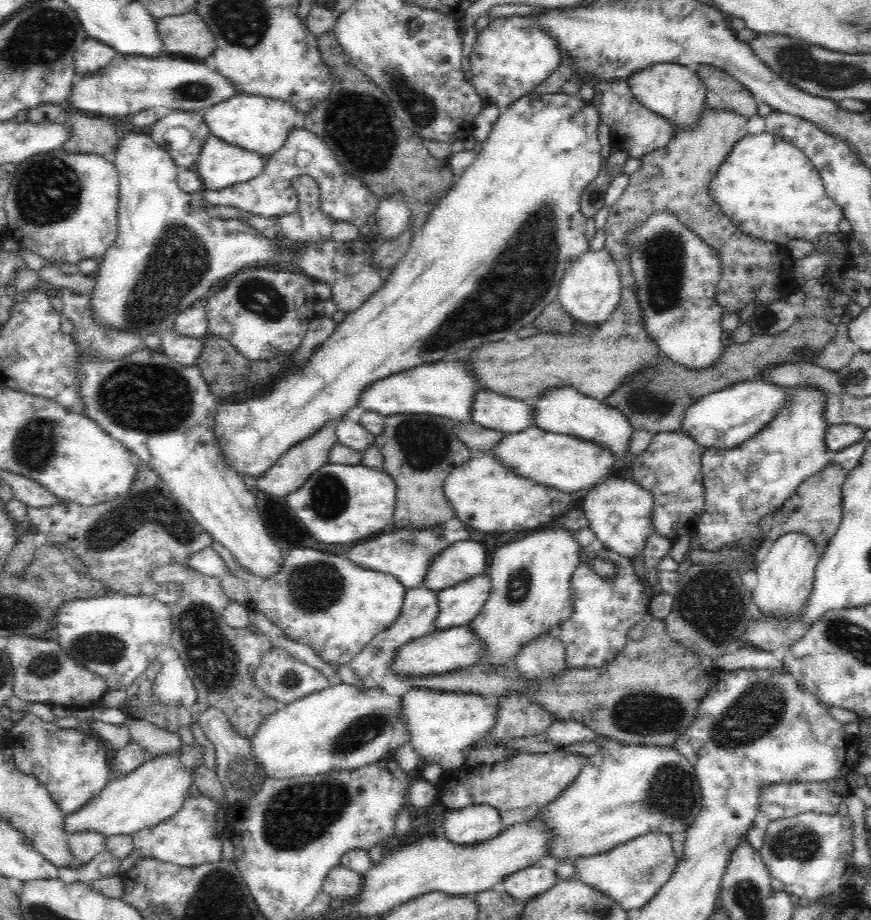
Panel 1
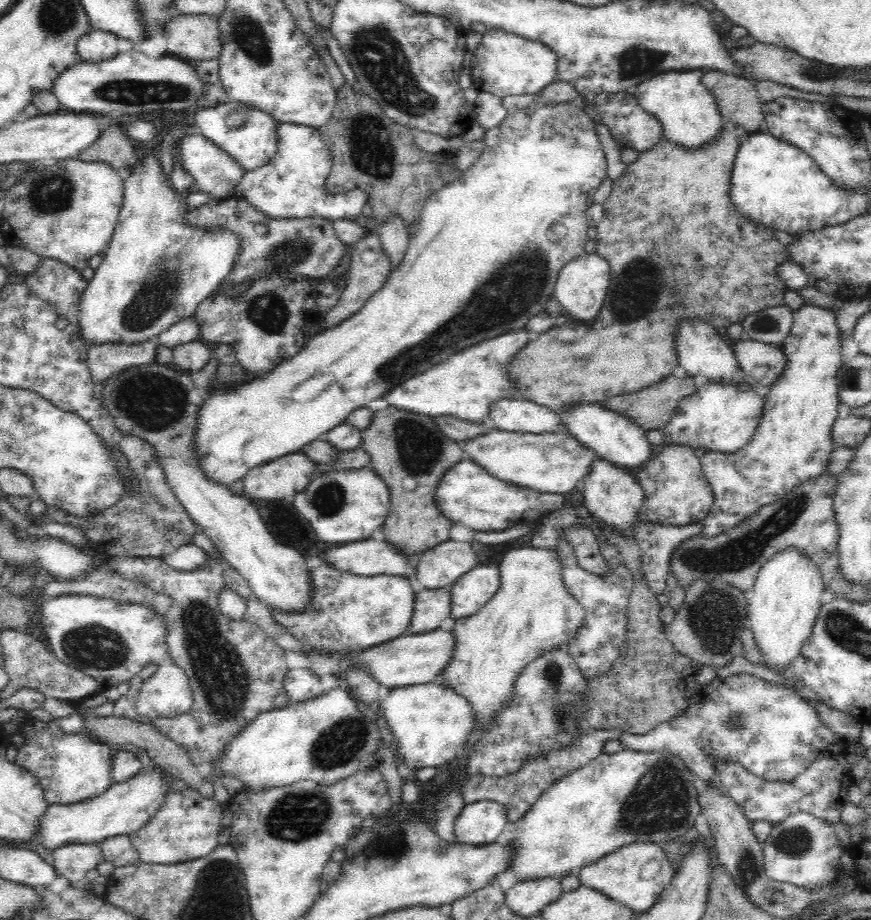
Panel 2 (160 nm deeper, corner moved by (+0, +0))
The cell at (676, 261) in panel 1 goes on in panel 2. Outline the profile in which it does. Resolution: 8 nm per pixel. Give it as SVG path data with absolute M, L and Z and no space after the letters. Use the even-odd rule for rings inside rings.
M704 321L682 323L679 326L676 339L679 372L690 378L702 374L708 382L722 383L725 385L740 385L736 383L737 372L740 371L739 363L732 348L718 335L716 328Z

